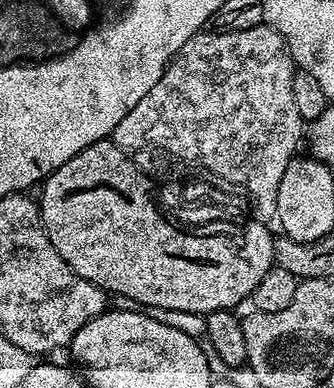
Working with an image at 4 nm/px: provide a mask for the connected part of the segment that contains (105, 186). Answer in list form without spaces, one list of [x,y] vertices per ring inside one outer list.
[[[109,139],[99,141],[74,155],[62,167],[45,177],[39,190],[40,218],[46,235],[66,259],[66,263],[82,279],[94,283],[105,294],[136,301],[142,307],[162,307],[174,311],[190,311],[207,315],[219,309],[235,310],[251,298],[254,287],[276,260],[274,233],[267,224],[249,220],[245,232],[230,229],[226,225],[210,225],[182,231],[170,224],[163,208],[146,191],[144,172],[125,150]]]

